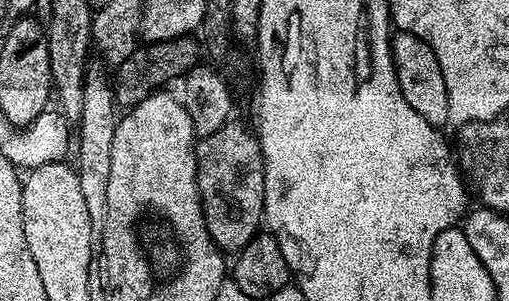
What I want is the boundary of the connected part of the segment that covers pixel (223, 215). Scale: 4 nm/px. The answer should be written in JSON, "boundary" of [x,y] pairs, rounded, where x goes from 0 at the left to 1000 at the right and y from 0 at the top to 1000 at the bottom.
{"boundary":[[[448,399],[440,419],[426,425],[411,452],[391,458],[383,492],[387,532],[387,611],[391,615],[391,658],[399,671],[399,714],[403,744],[415,791],[440,837],[468,837],[481,827],[489,797],[497,797],[511,774],[517,738],[517,495],[509,475],[503,435],[475,419],[464,399]]]}

